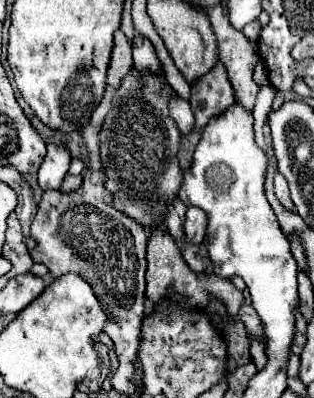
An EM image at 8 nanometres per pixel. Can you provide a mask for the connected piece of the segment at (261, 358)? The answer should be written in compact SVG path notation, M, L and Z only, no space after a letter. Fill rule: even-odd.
M248 334L250 340L250 354L253 359L254 364L260 371L265 366L267 358L264 352L264 345L256 337Z

